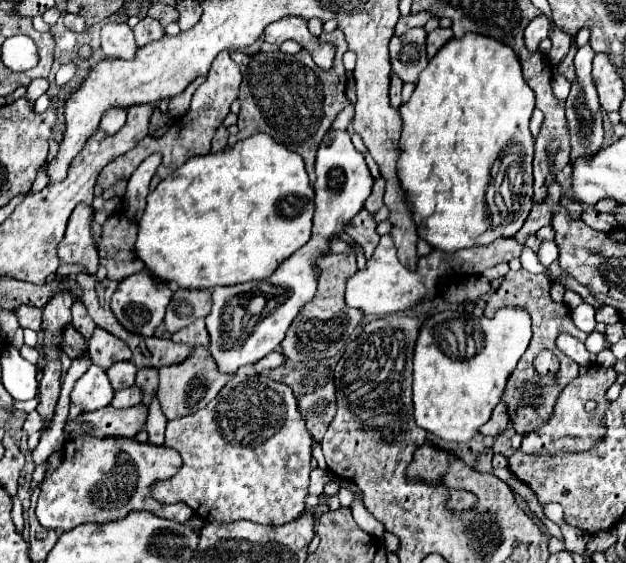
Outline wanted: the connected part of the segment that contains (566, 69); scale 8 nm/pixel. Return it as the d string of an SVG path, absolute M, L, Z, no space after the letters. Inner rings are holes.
M575 36L572 38L572 45L571 48L566 55L566 57L558 64L558 75L563 75L565 76L570 82L573 83L575 81L575 68L574 68L574 63L572 60L574 60L575 54L578 50L578 46L575 45Z

